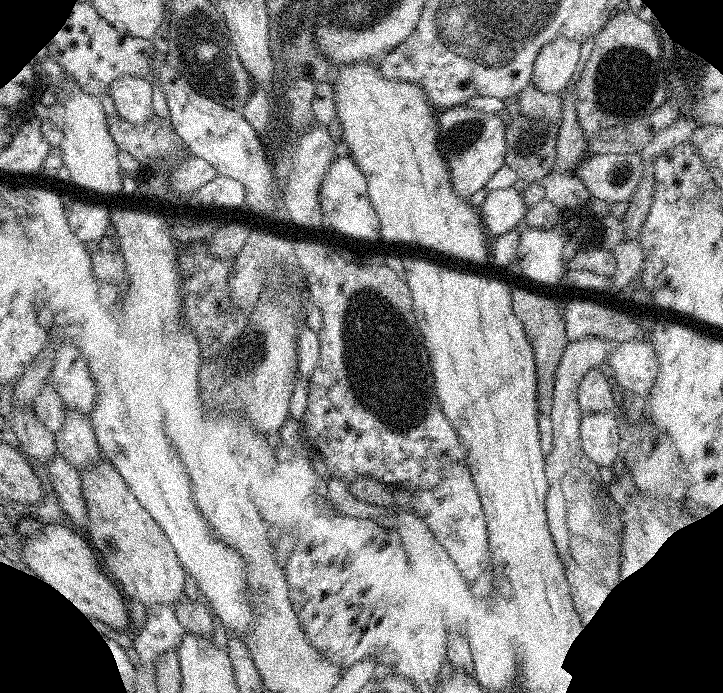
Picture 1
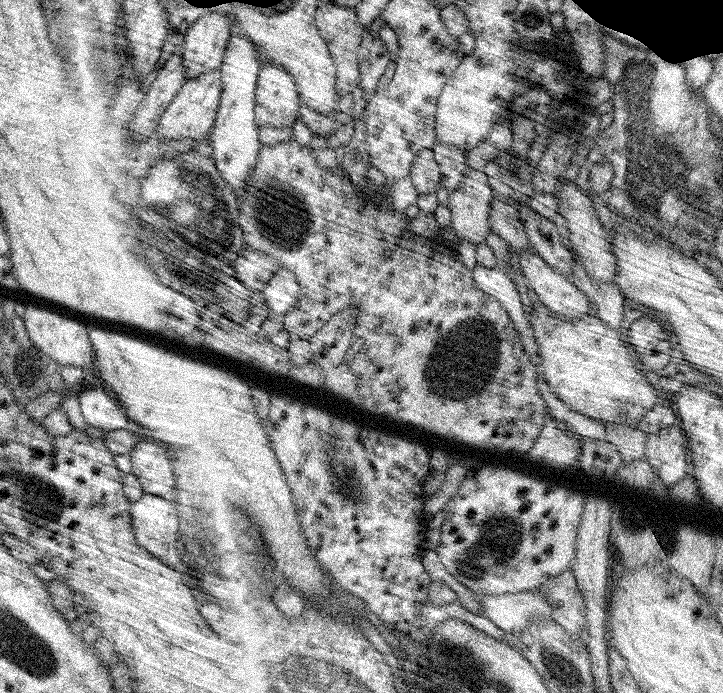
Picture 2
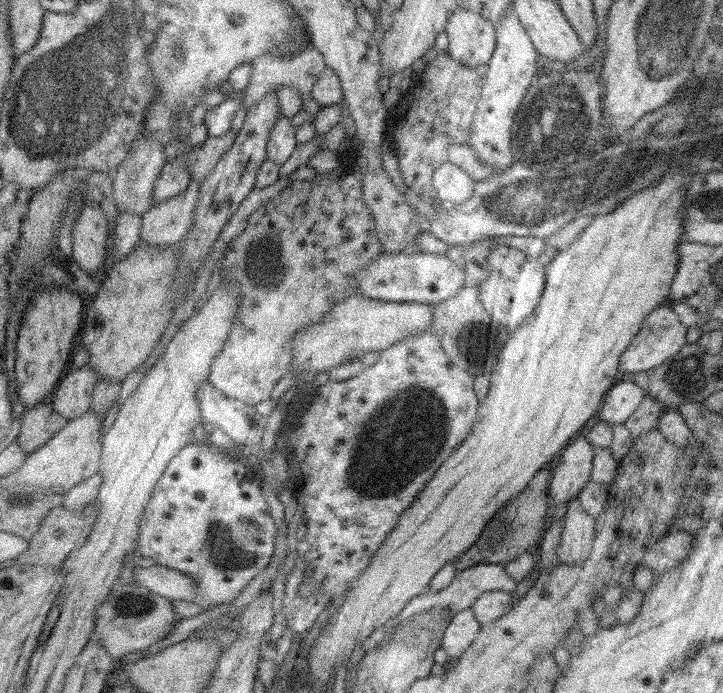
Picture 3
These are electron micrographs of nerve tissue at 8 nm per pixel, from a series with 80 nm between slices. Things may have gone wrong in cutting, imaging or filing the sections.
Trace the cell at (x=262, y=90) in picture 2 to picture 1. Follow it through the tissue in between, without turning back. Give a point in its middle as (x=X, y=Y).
(x=133, y=97)

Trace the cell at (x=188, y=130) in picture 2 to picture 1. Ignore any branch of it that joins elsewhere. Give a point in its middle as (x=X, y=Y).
(x=128, y=7)

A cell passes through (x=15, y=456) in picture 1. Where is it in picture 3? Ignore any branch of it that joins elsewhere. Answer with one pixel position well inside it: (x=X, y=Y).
(x=92, y=230)

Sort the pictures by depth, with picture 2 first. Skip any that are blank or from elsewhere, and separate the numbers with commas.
2, 3, 1

